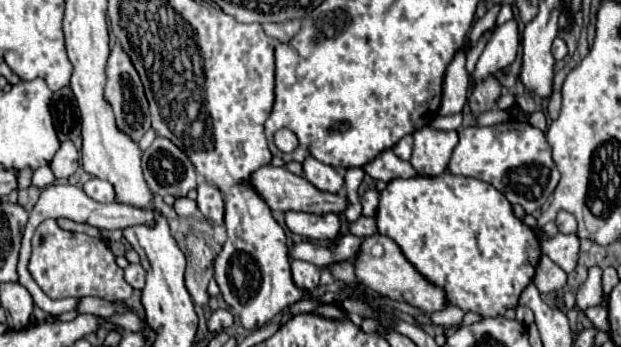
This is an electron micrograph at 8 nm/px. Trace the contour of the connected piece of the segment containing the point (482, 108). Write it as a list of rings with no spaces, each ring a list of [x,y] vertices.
[[[489,77],[483,83],[477,83],[473,87],[471,97],[469,97],[471,113],[479,115],[479,113],[485,113],[485,111],[493,109],[497,99],[499,99],[499,95],[501,95],[501,83],[495,77]]]

